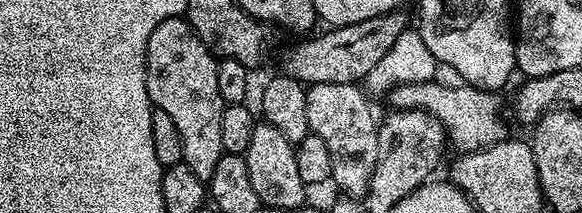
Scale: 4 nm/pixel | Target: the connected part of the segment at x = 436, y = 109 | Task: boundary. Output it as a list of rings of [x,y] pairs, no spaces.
[[[439,80],[428,82],[401,83],[392,87],[389,91],[389,104],[391,110],[427,110],[435,118],[443,122],[443,128],[452,147],[456,146],[456,151],[470,152],[473,150],[484,150],[486,146],[492,146],[504,141],[508,137],[507,130],[503,127],[503,114],[499,111],[498,93],[490,90],[480,90],[477,86],[458,84],[459,86],[442,86]]]

